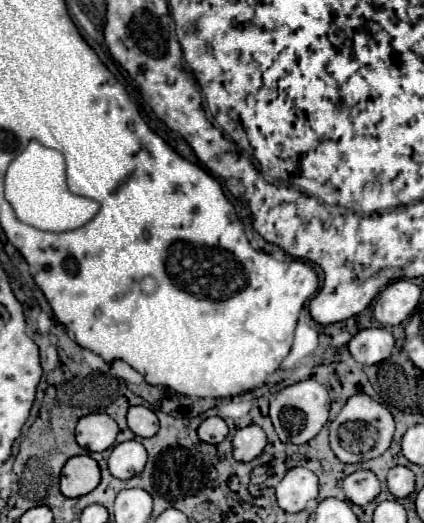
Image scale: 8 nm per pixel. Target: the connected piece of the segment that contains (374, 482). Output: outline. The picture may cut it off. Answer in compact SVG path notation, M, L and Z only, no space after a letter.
M354 471L344 479L344 495L354 505L368 505L380 493L380 483L372 471Z

